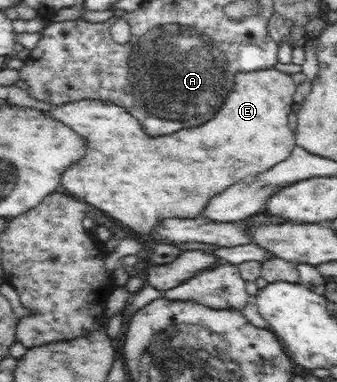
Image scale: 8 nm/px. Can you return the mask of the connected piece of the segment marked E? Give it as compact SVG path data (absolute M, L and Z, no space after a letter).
M266 69L237 72L233 89L225 96L221 108L197 128L178 130L173 136L149 138L141 129L141 123L124 108L93 99L65 102L53 110L39 110L45 115L69 126L74 133L83 136L87 154L71 164L67 172L61 172L59 185L74 198L107 212L115 220L141 234L148 234L163 218L195 218L207 206L209 198L223 192L227 186L251 179L289 158L296 148L294 130L289 127L289 114L293 108L293 95L297 85L293 78L279 70Z

